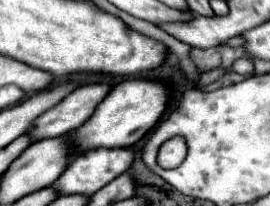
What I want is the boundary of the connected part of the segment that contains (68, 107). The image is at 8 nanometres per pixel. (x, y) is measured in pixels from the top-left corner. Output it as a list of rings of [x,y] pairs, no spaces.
[[[88,84],[70,92],[62,102],[40,114],[26,130],[32,142],[40,142],[40,138],[58,138],[86,122],[92,116],[98,102],[102,102],[104,94],[108,94],[108,84]]]

